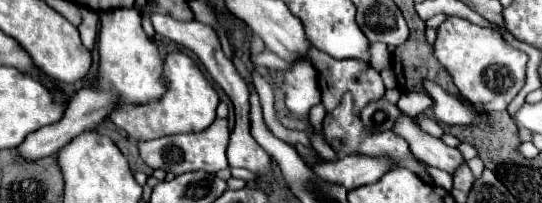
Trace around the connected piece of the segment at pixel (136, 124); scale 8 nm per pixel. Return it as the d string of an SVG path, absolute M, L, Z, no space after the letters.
M170 53L164 59L164 77L168 79L168 93L160 101L152 105L128 105L128 109L120 105L120 109L112 113L110 121L124 129L130 139L148 141L176 133L200 133L216 119L216 107L220 101L218 93L188 55Z

